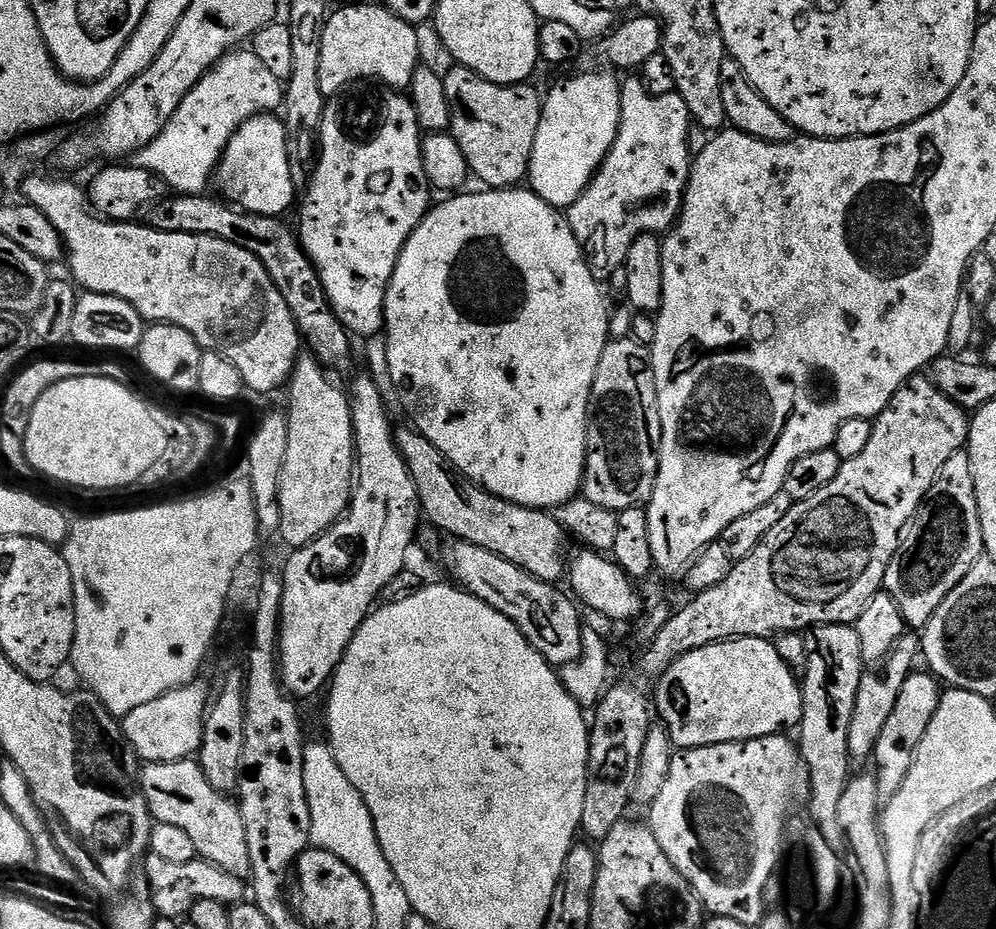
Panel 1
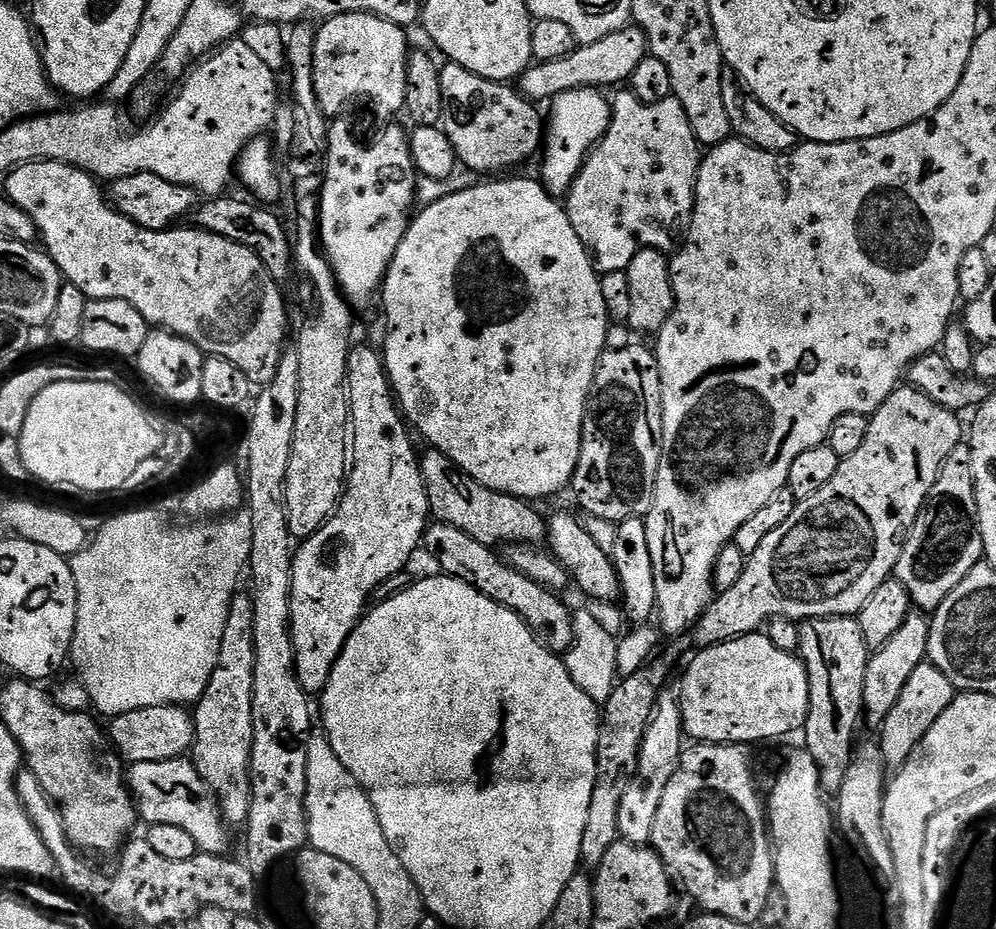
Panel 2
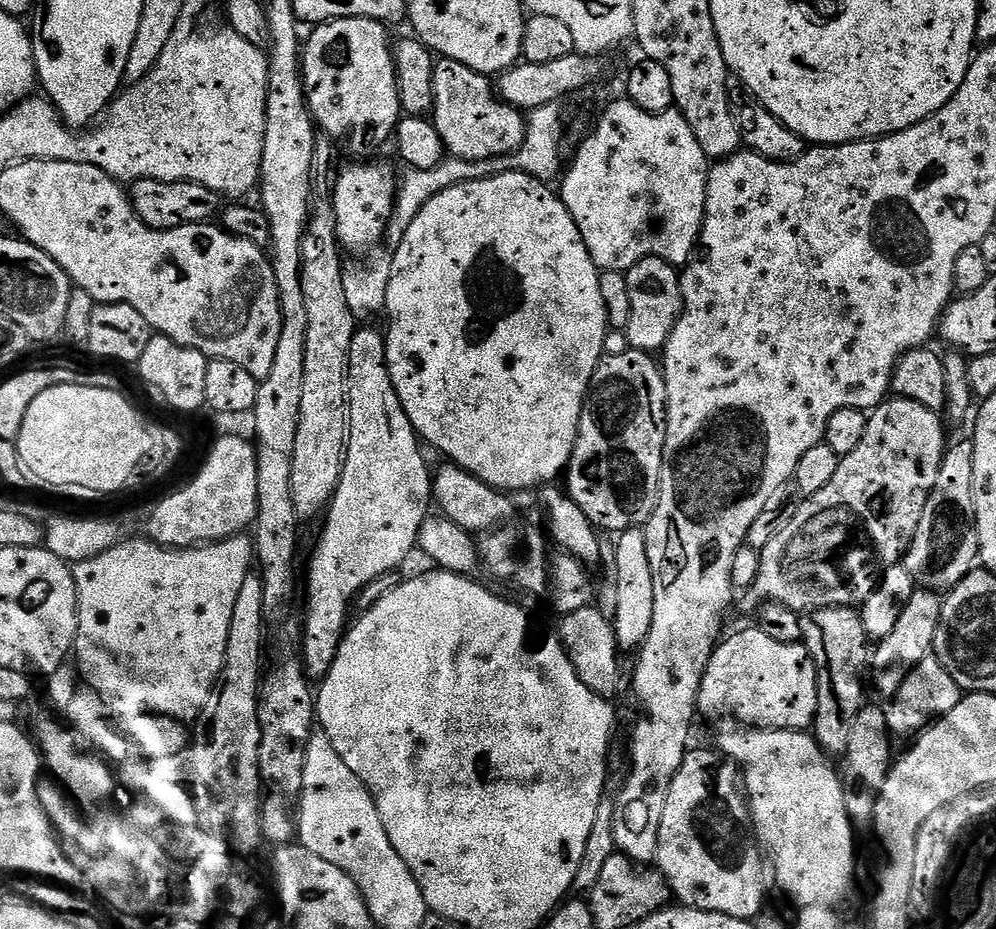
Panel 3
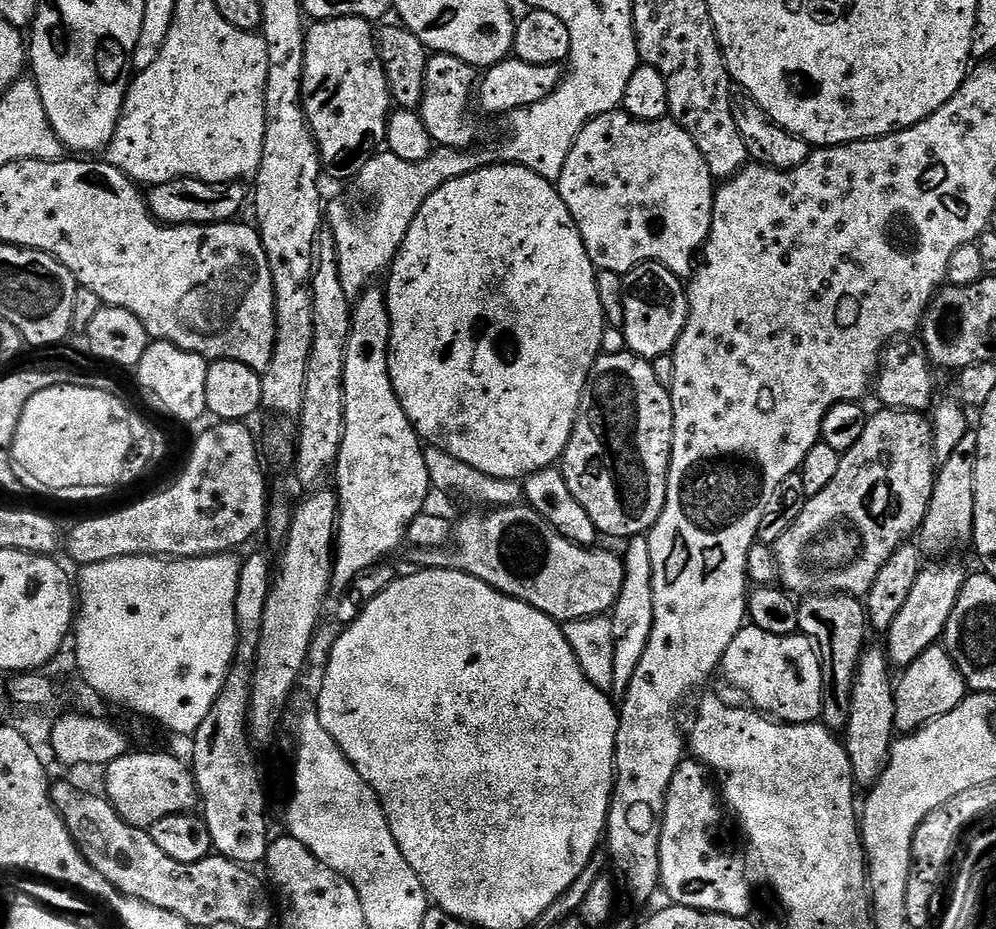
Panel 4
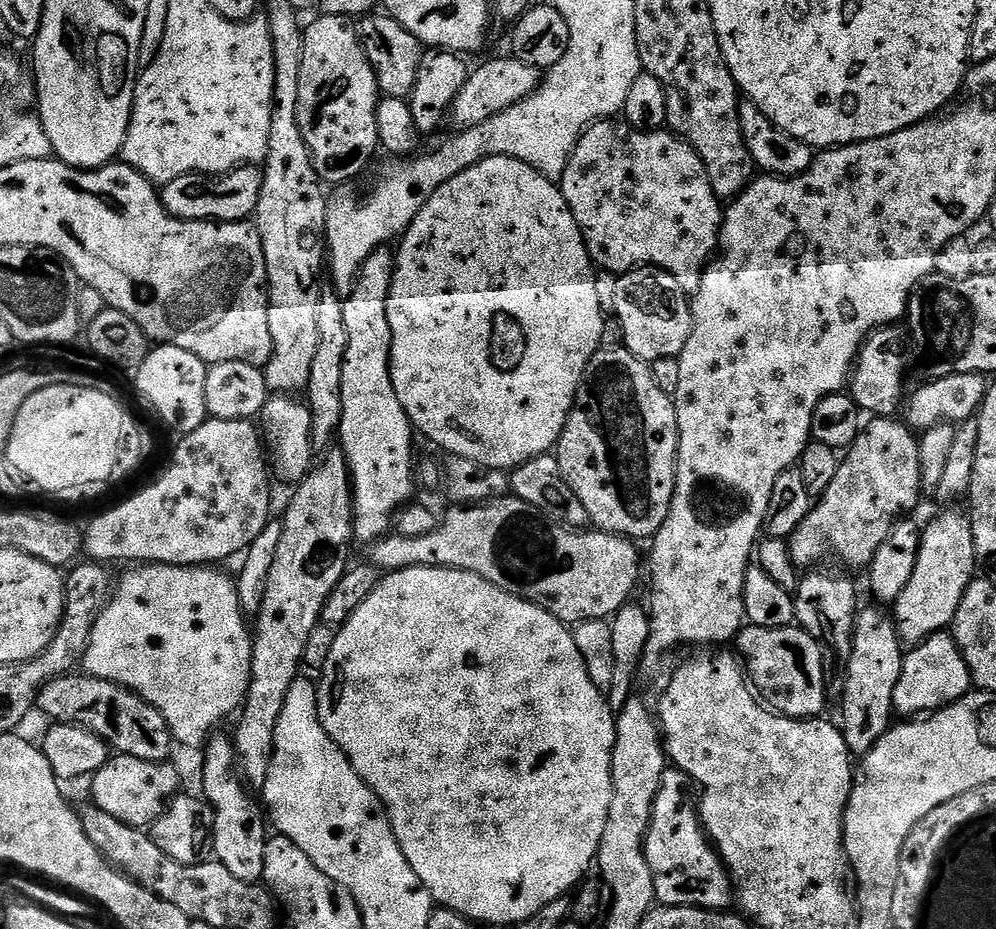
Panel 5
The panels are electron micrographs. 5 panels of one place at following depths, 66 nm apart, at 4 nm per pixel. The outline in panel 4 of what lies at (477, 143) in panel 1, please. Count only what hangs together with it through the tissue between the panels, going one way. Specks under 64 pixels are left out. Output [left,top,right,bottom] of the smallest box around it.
[419,52,474,148]

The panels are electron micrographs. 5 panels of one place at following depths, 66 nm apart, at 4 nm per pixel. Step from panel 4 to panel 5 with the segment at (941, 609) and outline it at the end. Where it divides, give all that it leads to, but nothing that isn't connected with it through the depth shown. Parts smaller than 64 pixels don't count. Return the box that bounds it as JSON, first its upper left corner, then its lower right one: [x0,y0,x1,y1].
[894,511,977,646]

